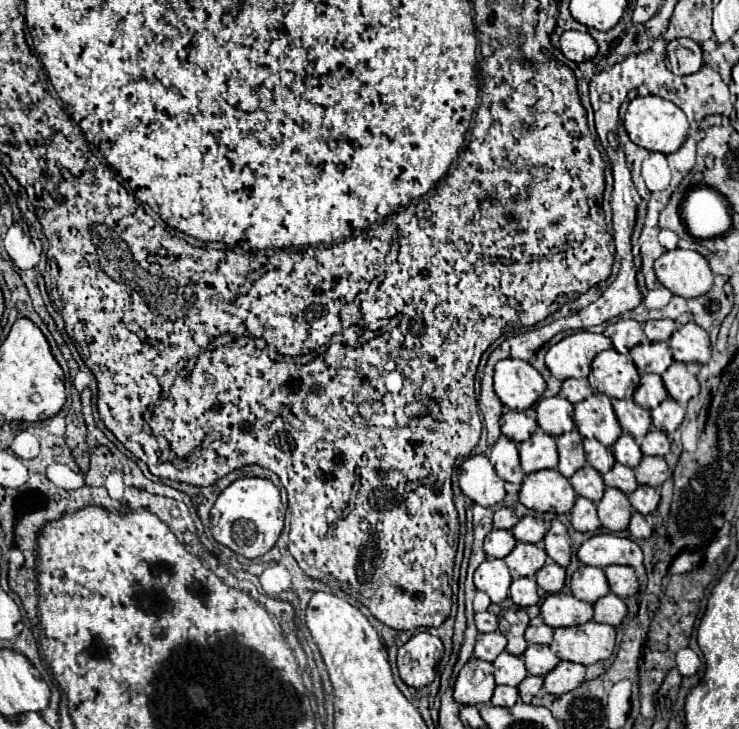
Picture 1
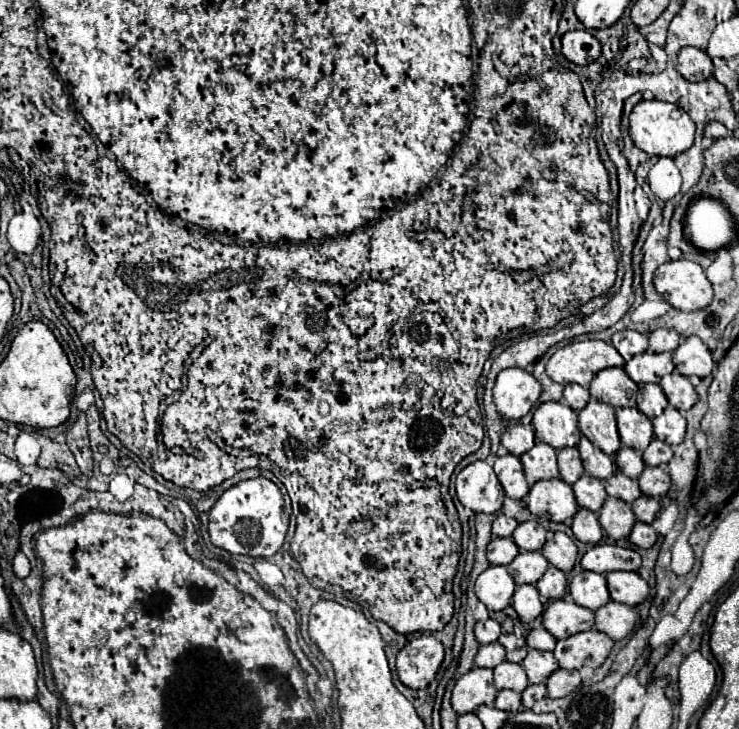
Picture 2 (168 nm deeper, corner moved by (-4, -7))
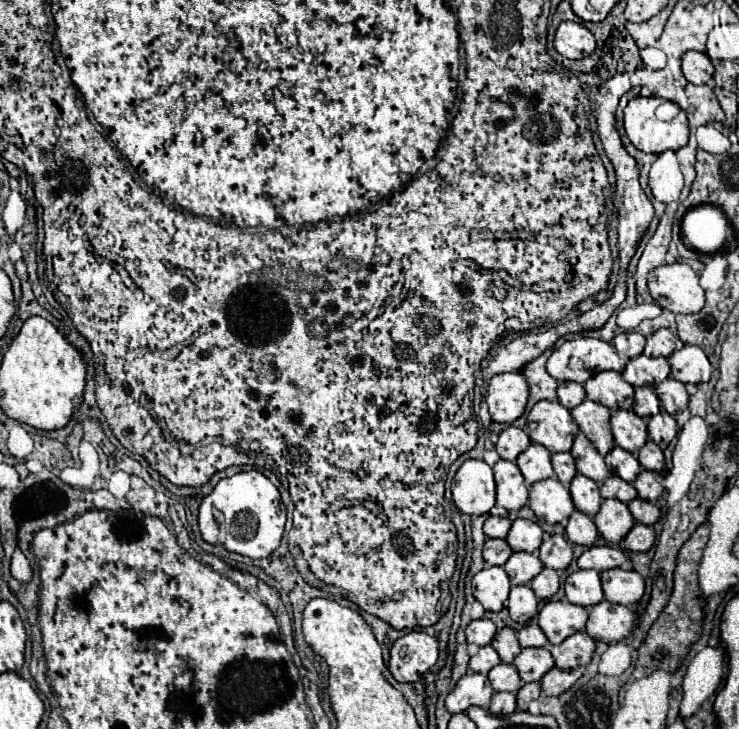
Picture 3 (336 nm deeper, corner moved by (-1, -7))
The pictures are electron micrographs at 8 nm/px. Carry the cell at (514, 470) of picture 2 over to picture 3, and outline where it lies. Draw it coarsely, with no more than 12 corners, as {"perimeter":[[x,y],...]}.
{"perimeter":[[516,462],[494,466],[496,506],[518,512],[528,488]]}

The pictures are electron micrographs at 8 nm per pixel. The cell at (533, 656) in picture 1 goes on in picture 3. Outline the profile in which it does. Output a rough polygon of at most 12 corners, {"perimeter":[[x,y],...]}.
{"perimeter":[[522,648],[514,666],[524,682],[554,668],[546,648]]}

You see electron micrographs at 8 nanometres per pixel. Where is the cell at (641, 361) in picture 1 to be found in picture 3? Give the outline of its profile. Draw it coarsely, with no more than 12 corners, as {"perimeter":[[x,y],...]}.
{"perimeter":[[664,356],[632,358],[622,372],[632,386],[656,386],[670,374]]}

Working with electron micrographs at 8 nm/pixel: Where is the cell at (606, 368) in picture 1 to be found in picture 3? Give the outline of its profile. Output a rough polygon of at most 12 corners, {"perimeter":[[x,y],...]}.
{"perimeter":[[596,372],[586,398],[632,410],[634,388],[620,372]]}

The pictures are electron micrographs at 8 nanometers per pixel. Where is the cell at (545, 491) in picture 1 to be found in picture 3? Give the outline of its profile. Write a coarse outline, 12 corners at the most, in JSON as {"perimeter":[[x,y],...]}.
{"perimeter":[[556,478],[530,486],[530,510],[548,524],[574,512]]}

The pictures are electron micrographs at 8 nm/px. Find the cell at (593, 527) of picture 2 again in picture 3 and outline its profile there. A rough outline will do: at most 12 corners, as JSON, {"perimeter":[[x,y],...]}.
{"perimeter":[[574,510],[566,524],[572,544],[592,546],[598,530],[594,520]]}

